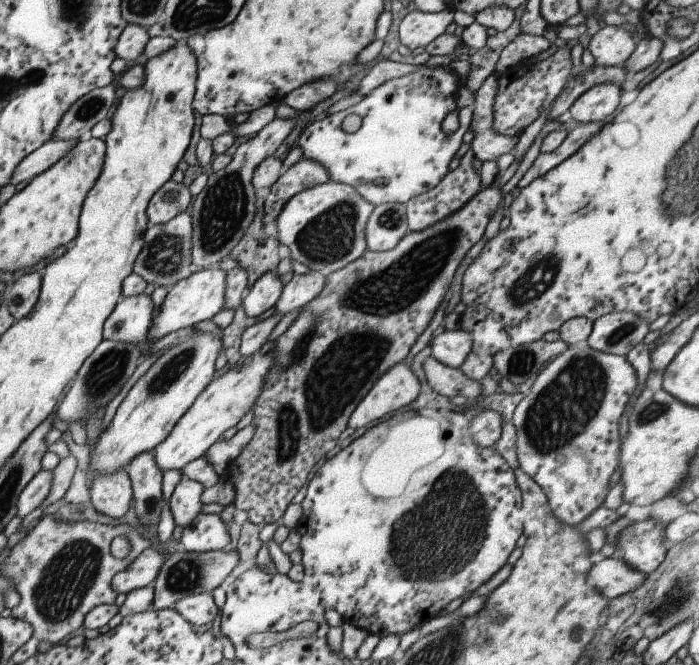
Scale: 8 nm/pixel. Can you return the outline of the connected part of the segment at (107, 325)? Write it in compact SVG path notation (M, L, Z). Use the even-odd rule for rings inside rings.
M145 293L137 294L137 296L121 297L119 304L113 308L111 316L103 322L103 338L139 347L145 342L147 329L149 328L153 313L154 309L151 298Z

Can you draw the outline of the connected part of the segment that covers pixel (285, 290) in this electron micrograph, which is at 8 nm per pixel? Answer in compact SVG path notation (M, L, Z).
M309 270L306 274L295 274L291 277L289 282L282 285L282 291L275 302L275 314L285 316L292 310L301 308L307 302L311 302L321 288L325 286L325 276L317 270Z

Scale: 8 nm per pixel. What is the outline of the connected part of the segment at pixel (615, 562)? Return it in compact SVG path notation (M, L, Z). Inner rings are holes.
M605 557L596 561L589 572L587 578L591 586L607 599L622 595L626 592L633 592L639 588L647 574L641 574L633 568L629 568L620 557Z

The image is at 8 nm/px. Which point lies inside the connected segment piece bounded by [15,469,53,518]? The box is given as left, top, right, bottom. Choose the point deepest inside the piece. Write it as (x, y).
(37, 488)

